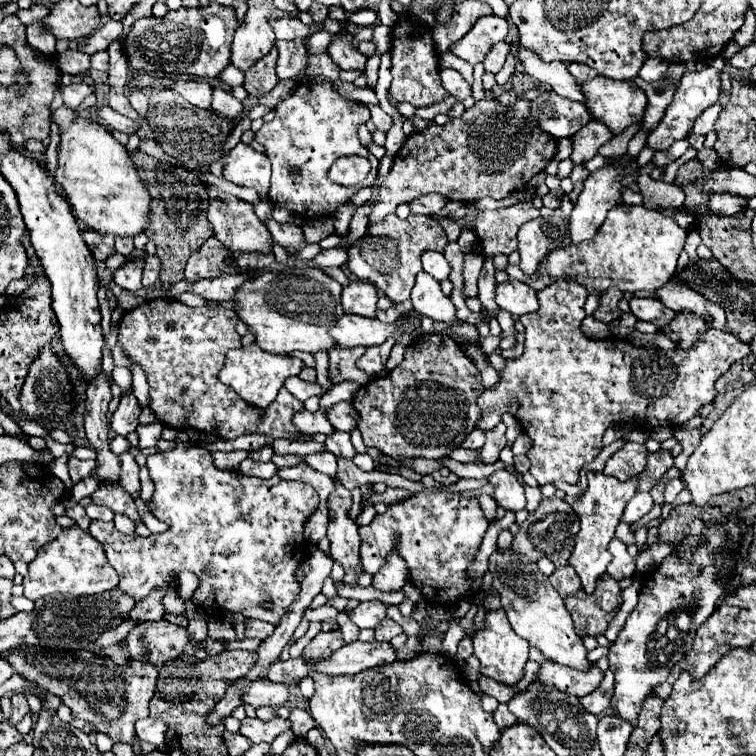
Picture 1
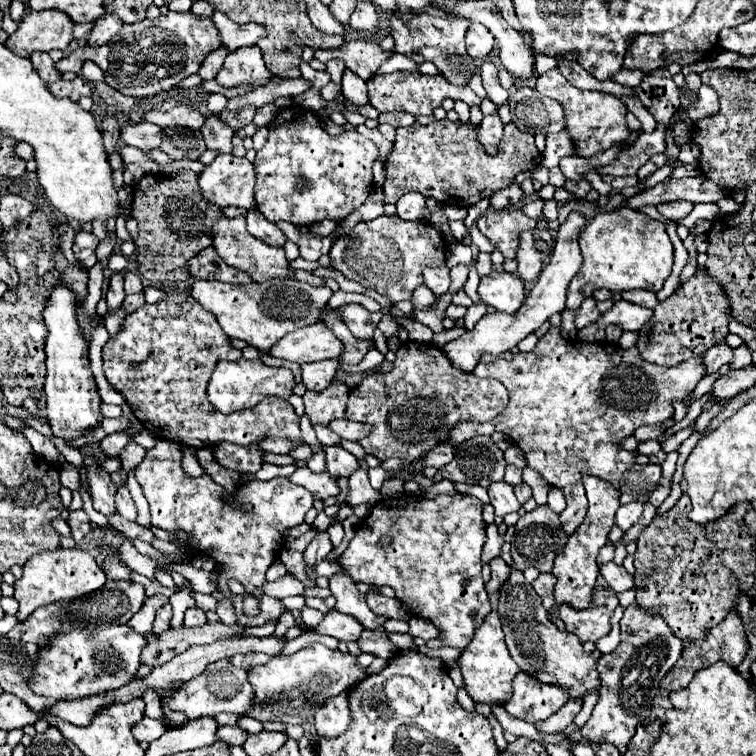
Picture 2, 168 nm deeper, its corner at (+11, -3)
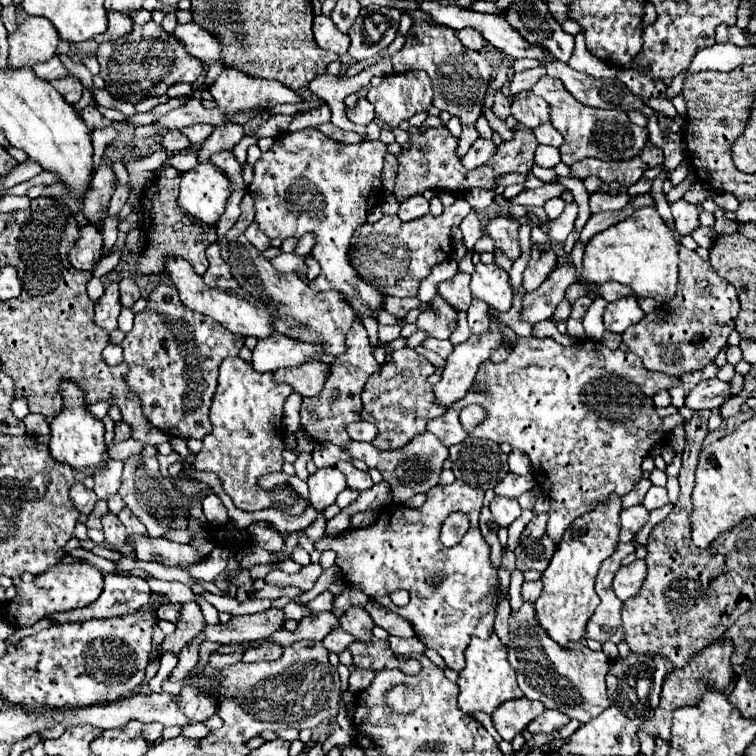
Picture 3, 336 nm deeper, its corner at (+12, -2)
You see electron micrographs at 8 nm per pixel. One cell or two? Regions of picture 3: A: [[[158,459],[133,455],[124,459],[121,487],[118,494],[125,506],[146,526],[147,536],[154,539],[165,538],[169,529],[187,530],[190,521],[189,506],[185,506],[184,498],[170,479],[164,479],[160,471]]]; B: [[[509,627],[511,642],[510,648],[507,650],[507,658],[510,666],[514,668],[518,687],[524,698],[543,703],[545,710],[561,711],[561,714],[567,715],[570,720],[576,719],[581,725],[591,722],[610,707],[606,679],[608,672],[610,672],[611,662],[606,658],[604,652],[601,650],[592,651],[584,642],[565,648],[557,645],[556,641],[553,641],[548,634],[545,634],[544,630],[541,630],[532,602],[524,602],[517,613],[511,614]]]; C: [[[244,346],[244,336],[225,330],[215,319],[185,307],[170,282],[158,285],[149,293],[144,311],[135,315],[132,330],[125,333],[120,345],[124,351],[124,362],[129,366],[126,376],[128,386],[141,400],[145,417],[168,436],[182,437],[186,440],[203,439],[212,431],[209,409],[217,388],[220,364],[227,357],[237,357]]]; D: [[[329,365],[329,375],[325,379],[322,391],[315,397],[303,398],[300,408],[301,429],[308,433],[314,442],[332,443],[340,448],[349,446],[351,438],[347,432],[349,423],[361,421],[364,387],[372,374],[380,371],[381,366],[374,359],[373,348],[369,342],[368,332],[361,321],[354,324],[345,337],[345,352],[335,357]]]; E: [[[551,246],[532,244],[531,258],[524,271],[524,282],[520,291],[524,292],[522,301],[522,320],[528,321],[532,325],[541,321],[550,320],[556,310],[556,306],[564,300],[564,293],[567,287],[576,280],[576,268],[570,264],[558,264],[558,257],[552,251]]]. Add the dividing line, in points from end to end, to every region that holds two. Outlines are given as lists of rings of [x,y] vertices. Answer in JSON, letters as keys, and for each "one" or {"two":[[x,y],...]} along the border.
{"A":"one","B":"one","C":"one","D":"one","E":{"two":[[559,265],[534,290],[524,293]]}}

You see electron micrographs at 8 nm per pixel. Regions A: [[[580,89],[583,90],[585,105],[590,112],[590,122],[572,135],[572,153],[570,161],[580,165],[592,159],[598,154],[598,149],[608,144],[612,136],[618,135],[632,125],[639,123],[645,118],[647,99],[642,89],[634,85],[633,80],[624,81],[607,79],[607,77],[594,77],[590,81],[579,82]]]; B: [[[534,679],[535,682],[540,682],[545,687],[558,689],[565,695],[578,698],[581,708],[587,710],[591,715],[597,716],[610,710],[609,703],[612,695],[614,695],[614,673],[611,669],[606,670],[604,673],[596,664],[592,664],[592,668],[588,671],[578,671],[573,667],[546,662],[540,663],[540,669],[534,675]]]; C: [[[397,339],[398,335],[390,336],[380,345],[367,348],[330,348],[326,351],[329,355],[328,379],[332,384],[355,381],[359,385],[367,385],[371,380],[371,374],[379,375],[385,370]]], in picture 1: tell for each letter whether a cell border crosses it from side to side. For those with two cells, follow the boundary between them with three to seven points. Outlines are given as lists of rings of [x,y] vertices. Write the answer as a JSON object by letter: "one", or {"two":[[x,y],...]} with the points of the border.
{"A":{"two":[[591,120],[599,120],[612,135]]},"B":{"two":[[605,673],[598,686],[579,700]]},"C":{"two":[[366,348],[355,363],[370,374]]}}

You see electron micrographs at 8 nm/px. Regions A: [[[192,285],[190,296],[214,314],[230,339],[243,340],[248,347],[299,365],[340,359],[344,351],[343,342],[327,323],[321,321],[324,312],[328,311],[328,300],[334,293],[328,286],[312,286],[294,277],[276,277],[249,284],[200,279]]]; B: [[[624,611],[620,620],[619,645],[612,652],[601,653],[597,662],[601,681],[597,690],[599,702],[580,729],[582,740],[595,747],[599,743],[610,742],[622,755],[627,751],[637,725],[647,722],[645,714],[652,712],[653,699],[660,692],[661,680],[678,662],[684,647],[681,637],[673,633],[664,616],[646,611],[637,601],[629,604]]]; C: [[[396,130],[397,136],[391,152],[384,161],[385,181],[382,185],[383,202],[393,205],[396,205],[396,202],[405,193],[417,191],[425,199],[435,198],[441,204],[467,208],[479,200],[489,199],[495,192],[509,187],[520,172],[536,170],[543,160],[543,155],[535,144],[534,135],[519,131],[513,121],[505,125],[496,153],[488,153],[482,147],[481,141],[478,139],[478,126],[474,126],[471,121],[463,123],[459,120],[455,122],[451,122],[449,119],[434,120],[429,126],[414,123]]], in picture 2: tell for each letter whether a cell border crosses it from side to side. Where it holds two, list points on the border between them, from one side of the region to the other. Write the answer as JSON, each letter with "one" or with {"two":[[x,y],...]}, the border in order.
{"A":{"two":[[320,321],[283,335],[268,352]]},"B":"one","C":"one"}

